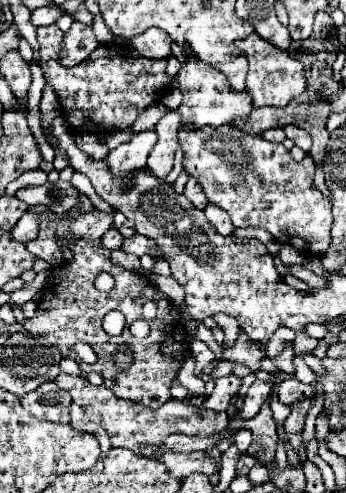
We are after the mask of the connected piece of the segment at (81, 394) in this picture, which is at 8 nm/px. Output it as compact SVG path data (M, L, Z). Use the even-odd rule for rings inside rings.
M59 372L55 378L55 384L71 394L71 428L85 430L89 434L95 434L99 428L107 430L111 438L111 446L135 450L135 454L143 452L143 446L155 446L159 448L163 440L171 434L185 434L185 436L213 436L225 430L229 424L227 412L215 412L203 406L195 406L185 400L169 400L159 408L147 408L143 404L117 398L107 386L93 386L87 378L71 376L65 372Z

